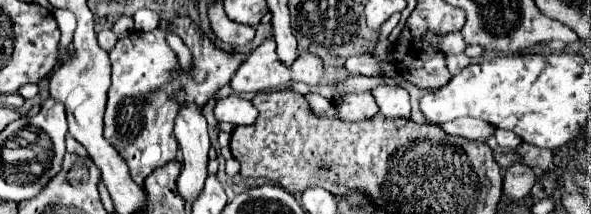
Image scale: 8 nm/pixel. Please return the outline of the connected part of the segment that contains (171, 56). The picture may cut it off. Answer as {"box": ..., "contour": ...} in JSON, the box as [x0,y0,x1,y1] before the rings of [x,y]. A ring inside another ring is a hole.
{"box":[105,16,247,184],"contour":[[[173,16],[167,28],[155,28],[151,32],[133,30],[127,38],[117,40],[109,50],[113,76],[105,110],[105,138],[121,152],[131,170],[131,178],[137,184],[159,166],[175,158],[177,140],[173,122],[179,110],[187,104],[203,108],[245,62],[247,54],[229,54],[217,48],[189,16]],[[167,32],[177,34],[191,50],[191,70],[181,70],[175,60],[177,54],[167,44]]]}

